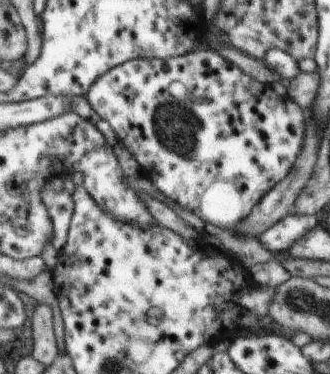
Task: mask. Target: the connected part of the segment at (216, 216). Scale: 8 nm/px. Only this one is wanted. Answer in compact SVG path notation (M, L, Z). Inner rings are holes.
M208 49L205 51L193 51L191 53L186 53L184 55L178 55L175 57L168 57L164 60L160 59L132 59L131 61L123 62L122 65L116 65L114 69L108 69L106 73L101 74L90 86L88 89L88 92L85 94L85 97L87 98L88 104L90 105L90 108L100 116L101 119L106 120L108 124L110 125L110 128L114 131L114 134L116 136L116 140L120 141L120 144L130 152L132 155L132 158L136 160L136 162L140 165L140 174L142 174L142 177L145 177L150 180L152 184L154 184L154 188L158 190L158 192L161 192L164 196L170 198L172 202L176 202L178 206L181 206L181 208L186 208L188 212L192 212L192 214L195 214L200 218L200 220L203 220L205 223L211 224L215 227L220 227L221 229L229 229L232 230L234 226L236 226L240 221L243 220L244 217L247 216L248 213L251 212L251 210L254 208L260 200L280 181L283 180L284 177L286 177L292 170L293 166L296 164L297 158L300 156L301 149L304 146L304 114L302 114L302 110L292 102L292 100L288 100L288 96L286 96L286 100L284 100L284 96L276 96L270 88L268 88L268 84L261 83L260 81L250 78L248 75L245 75L243 71L239 69L235 64L229 63L227 59L223 59L215 50Z

